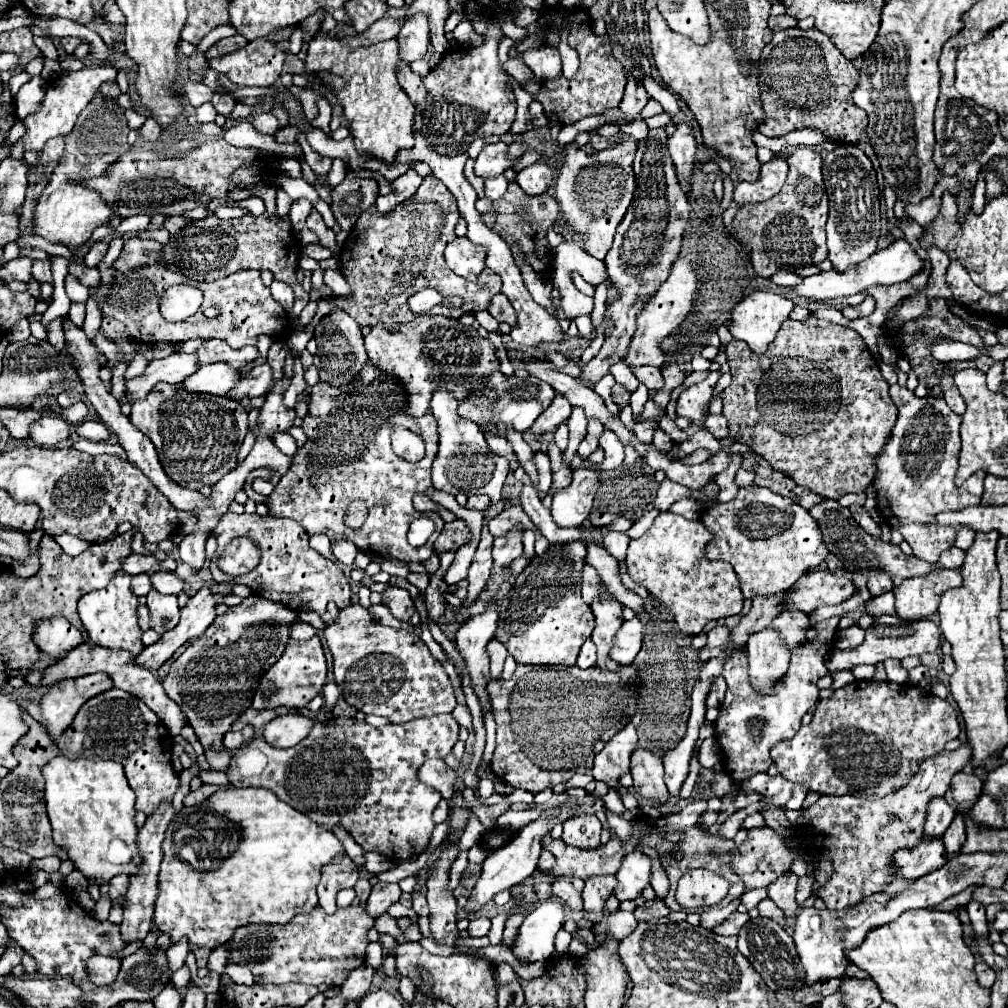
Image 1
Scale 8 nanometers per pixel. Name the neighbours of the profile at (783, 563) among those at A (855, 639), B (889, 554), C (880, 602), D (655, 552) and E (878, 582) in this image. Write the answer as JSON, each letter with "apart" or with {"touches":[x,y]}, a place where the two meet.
{"A":"apart","B":{"touches":[820,530]},"C":"apart","D":{"touches":[721,560]},"E":"apart"}

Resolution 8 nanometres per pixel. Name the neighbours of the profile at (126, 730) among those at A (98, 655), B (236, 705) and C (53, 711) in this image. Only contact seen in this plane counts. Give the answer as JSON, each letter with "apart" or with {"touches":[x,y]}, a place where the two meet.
{"A":{"touches":[148,707]},"B":"apart","C":{"touches":[81,707]}}

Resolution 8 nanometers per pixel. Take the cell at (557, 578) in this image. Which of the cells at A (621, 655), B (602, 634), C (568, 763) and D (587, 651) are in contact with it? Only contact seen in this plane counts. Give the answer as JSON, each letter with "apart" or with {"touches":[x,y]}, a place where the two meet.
{"A":"apart","B":{"touches":[594,620]},"C":{"touches":[547,665]},"D":{"touches":[579,650]}}

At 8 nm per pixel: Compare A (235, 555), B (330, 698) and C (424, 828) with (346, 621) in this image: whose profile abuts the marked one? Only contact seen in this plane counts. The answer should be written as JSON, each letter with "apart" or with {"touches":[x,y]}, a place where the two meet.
{"A":"apart","B":{"touches":[339,688]},"C":{"touches":[420,718]}}

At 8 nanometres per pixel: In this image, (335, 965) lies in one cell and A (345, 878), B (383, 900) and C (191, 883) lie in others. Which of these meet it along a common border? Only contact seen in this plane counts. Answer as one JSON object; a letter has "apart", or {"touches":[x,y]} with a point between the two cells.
{"A":{"touches":[327,912]},"B":{"touches":[369,913]},"C":{"touches":[271,924]}}

